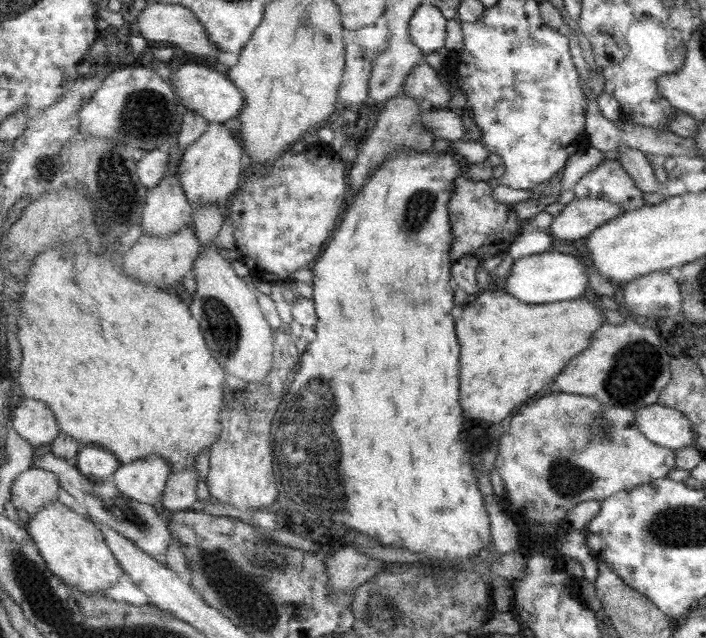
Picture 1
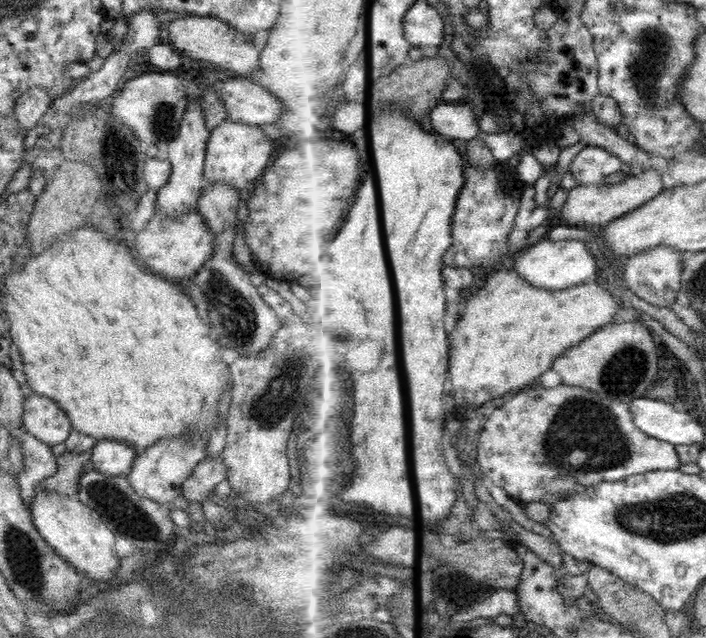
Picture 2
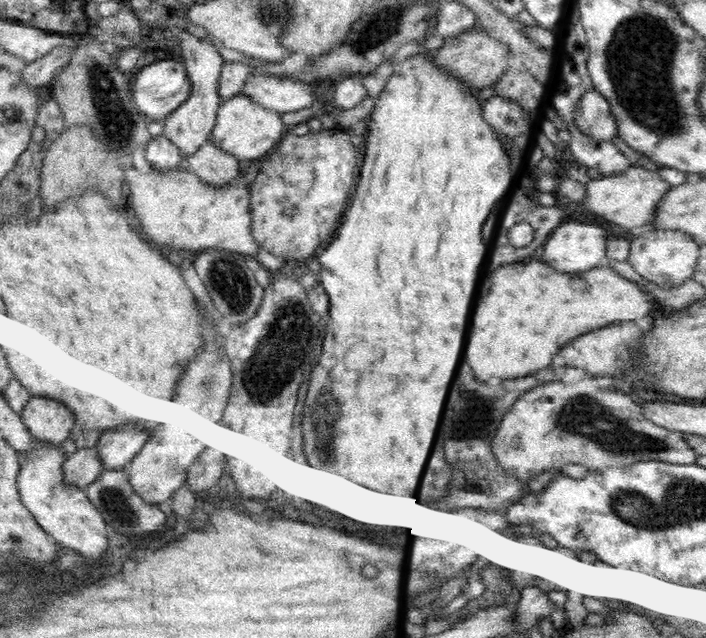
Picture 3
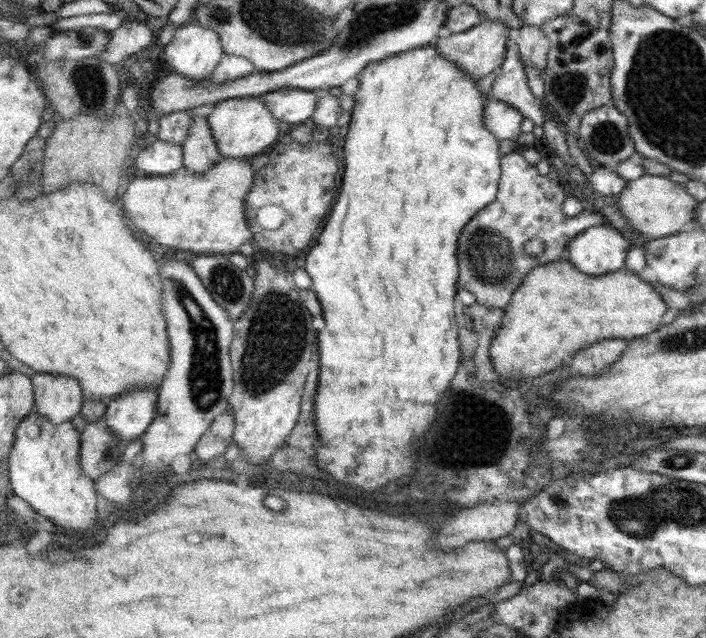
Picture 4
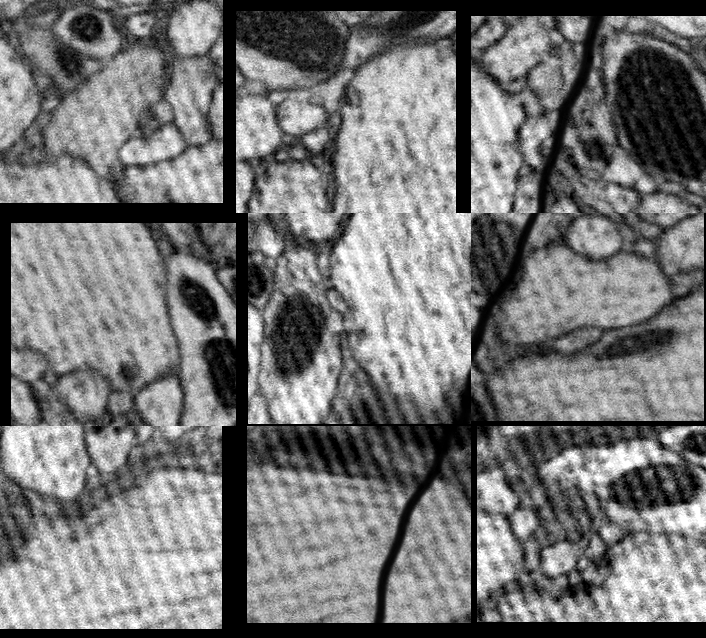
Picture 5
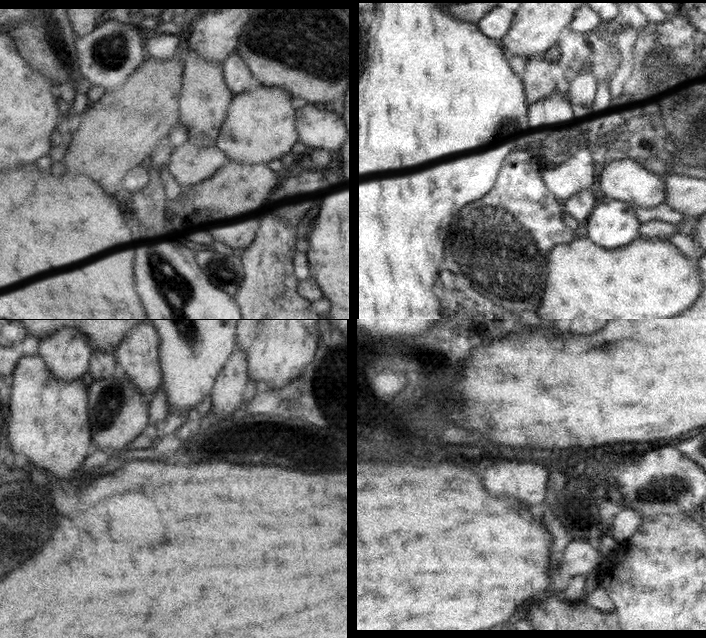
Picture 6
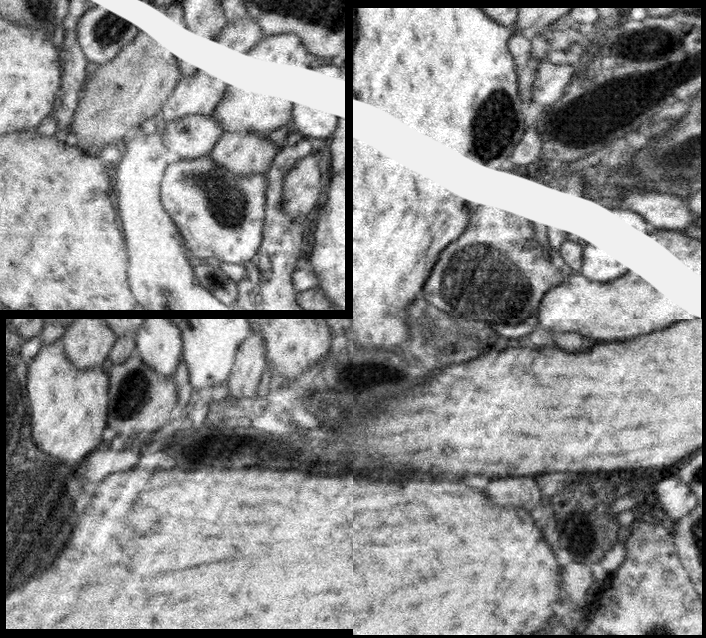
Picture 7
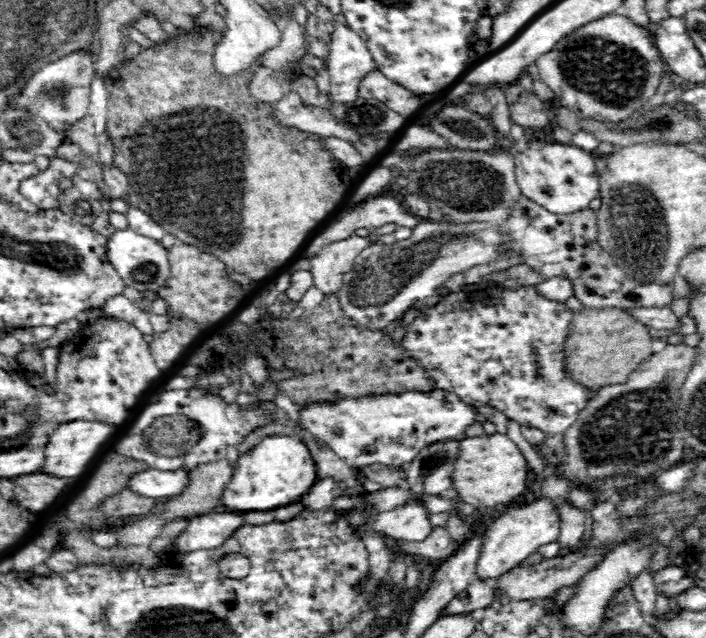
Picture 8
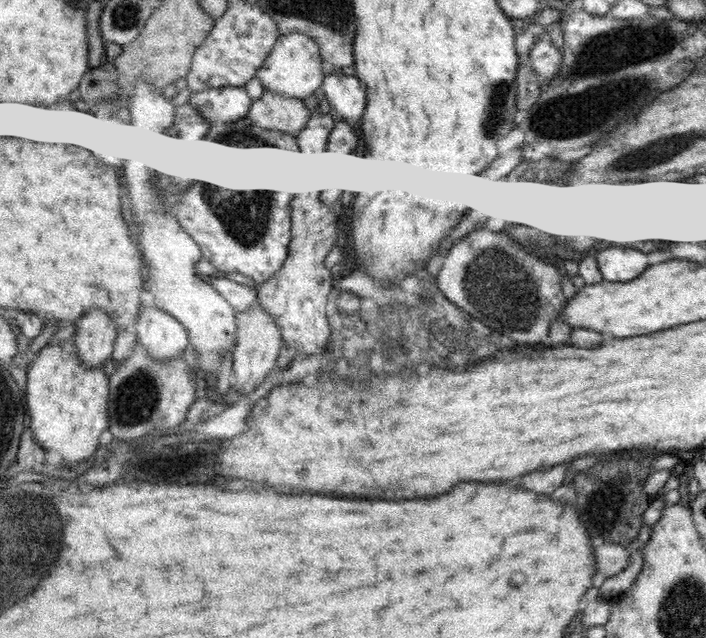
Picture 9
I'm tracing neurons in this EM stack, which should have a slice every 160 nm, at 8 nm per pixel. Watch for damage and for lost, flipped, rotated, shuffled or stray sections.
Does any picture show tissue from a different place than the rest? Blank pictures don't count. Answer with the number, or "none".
8

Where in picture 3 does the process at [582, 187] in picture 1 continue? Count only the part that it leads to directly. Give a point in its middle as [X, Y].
[604, 156]

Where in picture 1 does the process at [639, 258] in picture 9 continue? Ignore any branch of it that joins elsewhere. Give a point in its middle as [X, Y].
[546, 278]

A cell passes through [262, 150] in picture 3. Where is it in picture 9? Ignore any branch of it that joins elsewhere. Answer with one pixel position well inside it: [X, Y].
[294, 70]

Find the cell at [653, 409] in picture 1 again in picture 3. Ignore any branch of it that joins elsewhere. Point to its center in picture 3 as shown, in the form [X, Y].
[703, 419]

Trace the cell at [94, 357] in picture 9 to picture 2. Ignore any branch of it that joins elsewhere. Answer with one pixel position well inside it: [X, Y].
[42, 417]

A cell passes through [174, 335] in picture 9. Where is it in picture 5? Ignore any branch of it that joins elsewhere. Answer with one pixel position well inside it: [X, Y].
[161, 404]

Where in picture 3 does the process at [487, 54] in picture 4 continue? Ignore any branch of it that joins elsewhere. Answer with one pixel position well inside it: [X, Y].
[477, 57]

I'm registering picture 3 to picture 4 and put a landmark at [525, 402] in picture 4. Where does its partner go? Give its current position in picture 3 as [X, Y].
[517, 386]

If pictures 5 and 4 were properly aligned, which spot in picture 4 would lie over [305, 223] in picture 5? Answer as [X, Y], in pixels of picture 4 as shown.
[285, 222]

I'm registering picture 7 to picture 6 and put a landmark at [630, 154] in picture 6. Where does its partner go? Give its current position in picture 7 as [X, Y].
[630, 163]

